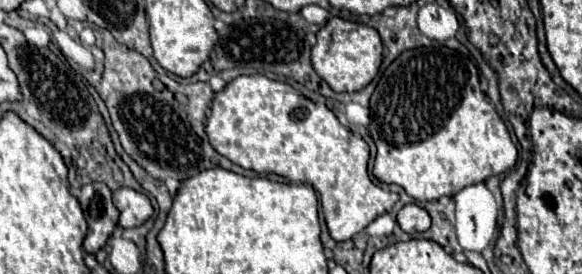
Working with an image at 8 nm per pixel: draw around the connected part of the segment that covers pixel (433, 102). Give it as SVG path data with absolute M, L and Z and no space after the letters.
M416 47L416 49L410 49L410 51L404 51L400 57L396 57L388 69L382 73L372 97L370 97L370 137L374 139L376 143L376 159L374 159L374 177L382 183L396 183L400 187L404 187L404 191L414 197L416 201L434 201L434 199L440 199L442 195L448 195L448 197L454 197L458 191L462 191L464 187L468 185L474 185L474 183L480 183L480 181L486 181L488 177L492 175L500 175L504 171L508 171L510 167L514 167L516 163L516 157L518 157L518 151L510 139L510 133L504 125L504 121L500 119L500 115L496 113L494 105L490 105L490 101L486 99L484 91L480 89L480 73L478 73L478 67L468 59L464 57L462 53L458 51L452 51L448 47Z

